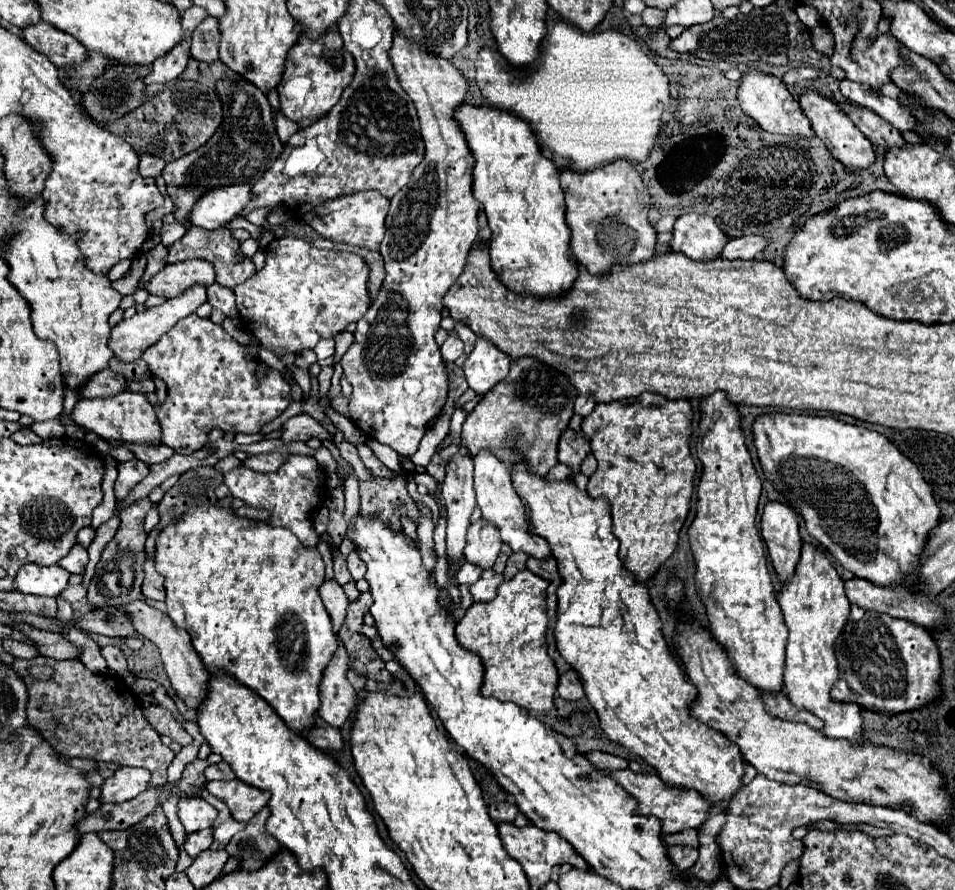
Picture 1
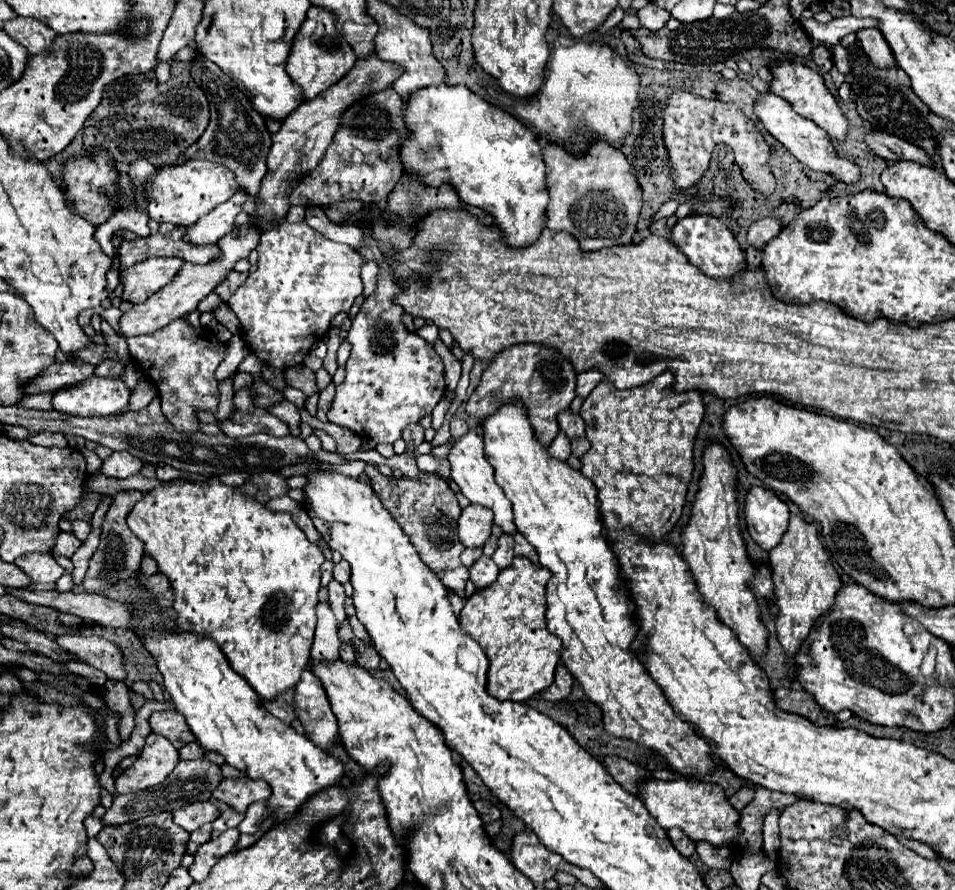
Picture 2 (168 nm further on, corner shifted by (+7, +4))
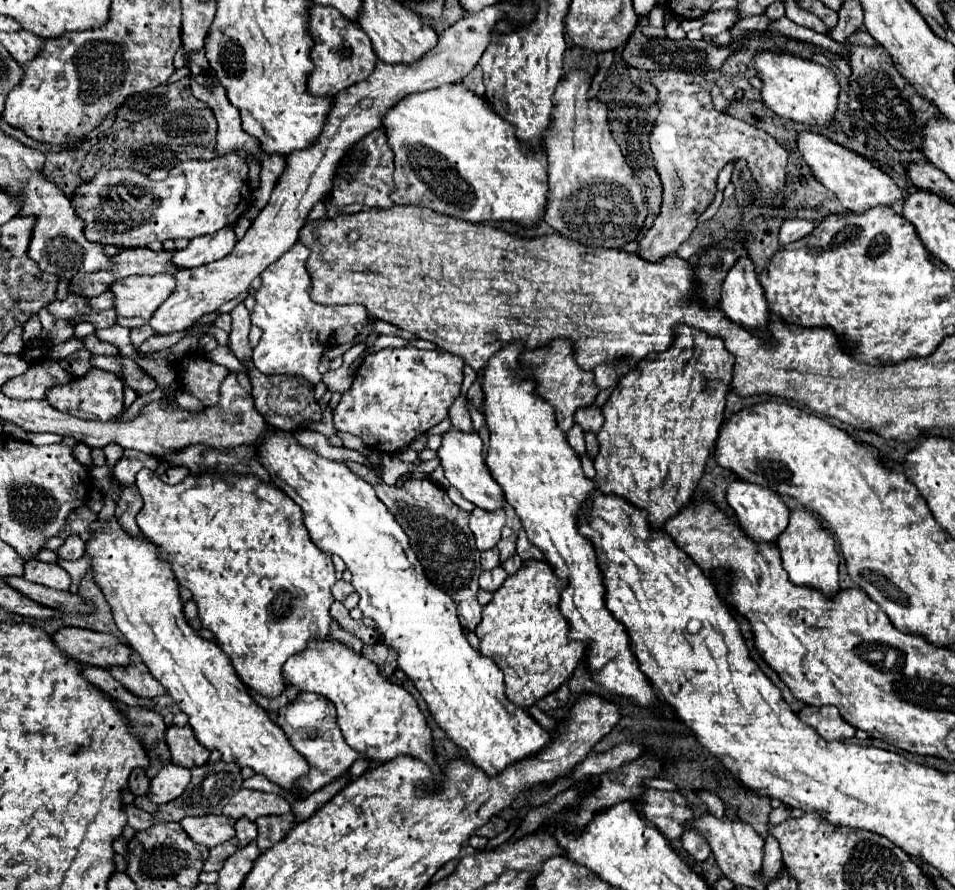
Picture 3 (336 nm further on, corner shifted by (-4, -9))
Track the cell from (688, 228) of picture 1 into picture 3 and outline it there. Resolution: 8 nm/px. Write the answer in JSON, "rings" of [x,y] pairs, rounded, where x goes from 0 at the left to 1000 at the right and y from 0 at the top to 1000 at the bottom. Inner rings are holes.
{"rings":[[[784,288],[772,292],[755,317],[755,348],[763,360],[778,364],[778,369],[801,369],[805,362],[805,346],[799,324],[793,315],[791,299]]]}

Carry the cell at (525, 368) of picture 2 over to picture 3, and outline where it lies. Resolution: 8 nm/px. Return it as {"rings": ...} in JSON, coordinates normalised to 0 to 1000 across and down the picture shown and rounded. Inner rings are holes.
{"rings":[[[581,382],[564,393],[552,393],[546,398],[546,411],[558,418],[560,443],[575,452],[581,458],[583,479],[590,485],[596,485],[600,479],[600,467],[606,458],[615,458],[623,452],[627,438],[621,429],[621,418],[613,418],[600,404],[600,393],[596,382]]]}

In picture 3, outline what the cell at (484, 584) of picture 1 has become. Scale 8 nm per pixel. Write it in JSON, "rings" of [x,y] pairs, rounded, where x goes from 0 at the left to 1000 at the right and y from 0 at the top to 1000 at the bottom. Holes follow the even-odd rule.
{"rings":[[[520,636],[520,638],[512,640],[512,643],[504,643],[502,658],[504,658],[504,663],[518,665],[518,663],[525,661],[525,656],[527,656],[529,652],[531,652],[531,643],[529,643],[525,636]]]}

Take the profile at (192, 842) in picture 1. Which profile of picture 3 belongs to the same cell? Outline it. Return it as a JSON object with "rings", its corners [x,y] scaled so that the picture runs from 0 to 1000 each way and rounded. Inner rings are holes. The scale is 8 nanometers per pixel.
{"rings":[[[242,942],[242,944],[238,944],[238,946],[229,948],[229,951],[223,951],[223,953],[219,955],[219,964],[217,964],[215,971],[213,971],[213,980],[229,978],[231,971],[234,971],[234,966],[236,966],[238,962],[242,962],[246,955],[248,955],[248,942]]]}

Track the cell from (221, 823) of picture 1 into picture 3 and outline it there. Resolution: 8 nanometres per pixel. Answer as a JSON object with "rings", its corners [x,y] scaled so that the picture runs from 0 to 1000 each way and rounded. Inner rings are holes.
{"rings":[[[250,919],[248,926],[246,926],[246,933],[248,933],[248,944],[250,944],[250,951],[259,951],[263,944],[267,944],[269,939],[269,928],[267,924],[263,921],[257,921],[257,919]]]}

